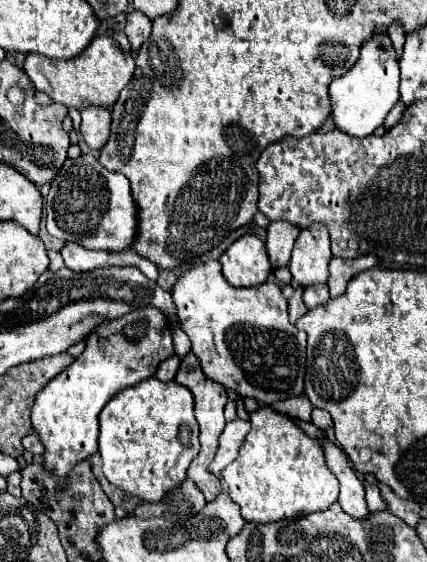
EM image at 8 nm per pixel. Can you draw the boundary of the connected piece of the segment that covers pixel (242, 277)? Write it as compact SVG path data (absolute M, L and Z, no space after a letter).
M244 234L220 256L222 274L232 286L264 284L272 272L264 242L254 234Z

